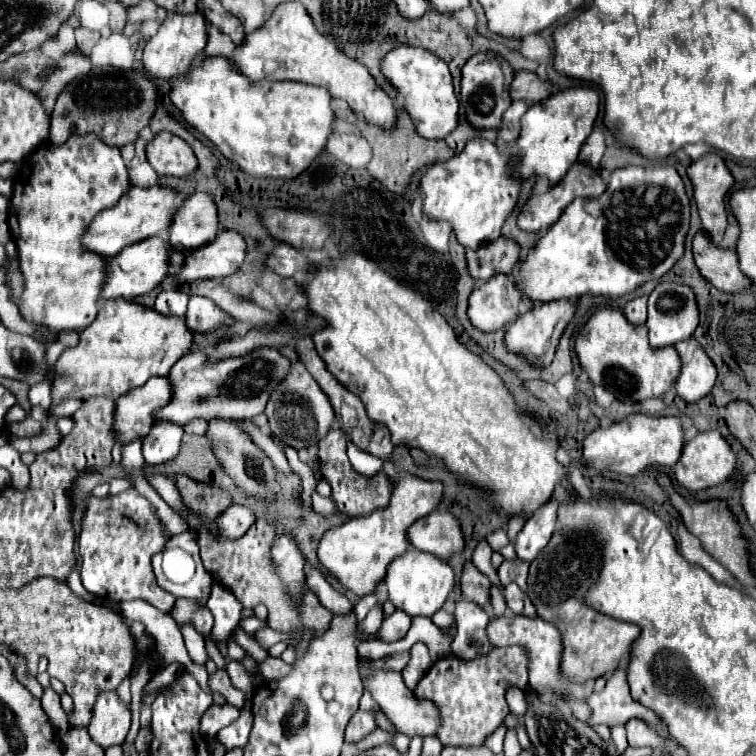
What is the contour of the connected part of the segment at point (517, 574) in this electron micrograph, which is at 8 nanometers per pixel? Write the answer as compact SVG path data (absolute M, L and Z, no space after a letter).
M504 560L504 564L498 568L502 586L516 582L522 590L526 590L526 578L528 578L528 562L522 560Z

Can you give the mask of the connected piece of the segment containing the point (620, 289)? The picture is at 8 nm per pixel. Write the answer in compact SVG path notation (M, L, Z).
M626 166L610 174L608 188L602 198L578 198L560 220L552 224L526 260L514 268L518 288L534 302L550 302L564 298L580 298L582 294L620 298L648 280L660 280L684 254L684 240L690 228L690 198L682 176L674 166Z

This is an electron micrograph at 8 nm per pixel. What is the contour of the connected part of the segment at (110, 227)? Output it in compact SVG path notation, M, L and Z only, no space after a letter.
M166 186L130 188L126 192L126 196L122 196L122 200L114 208L104 210L102 214L98 214L92 220L82 244L86 244L86 248L90 248L90 250L96 250L98 254L116 256L122 248L136 244L138 240L146 240L146 236L166 236L172 226L176 196L178 196L178 192L172 188L166 188Z

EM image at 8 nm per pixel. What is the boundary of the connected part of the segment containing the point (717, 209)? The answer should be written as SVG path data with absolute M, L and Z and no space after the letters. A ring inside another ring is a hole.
M710 152L690 164L688 176L694 184L694 198L704 224L714 244L722 242L724 230L728 226L726 194L734 186L734 178L726 168L724 160Z

